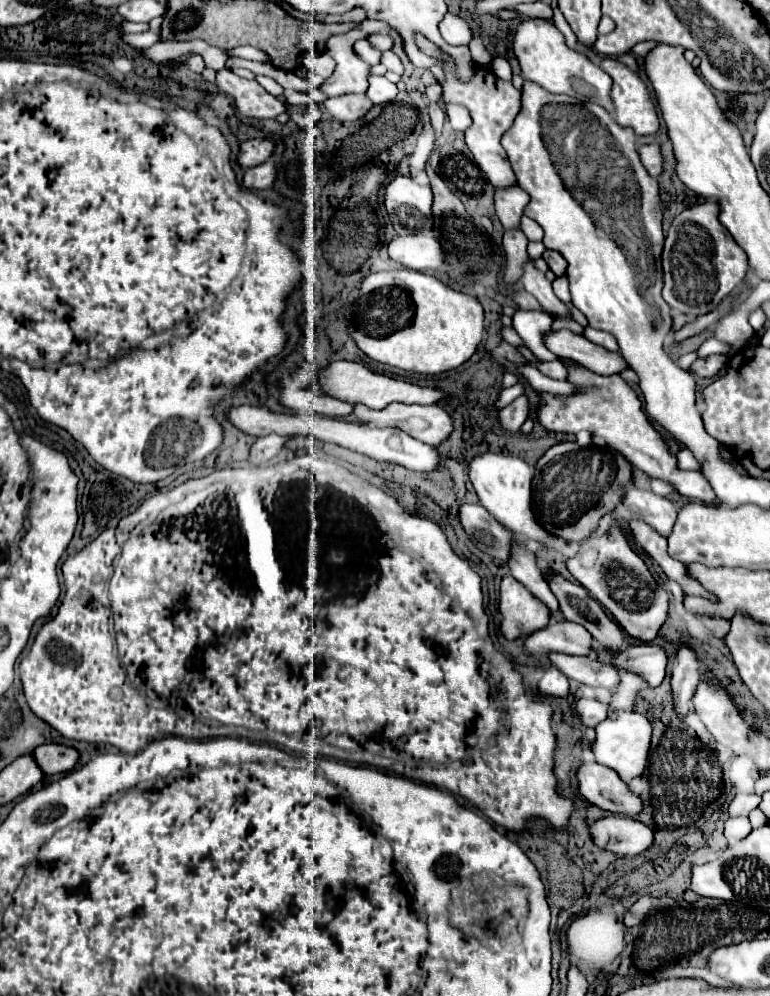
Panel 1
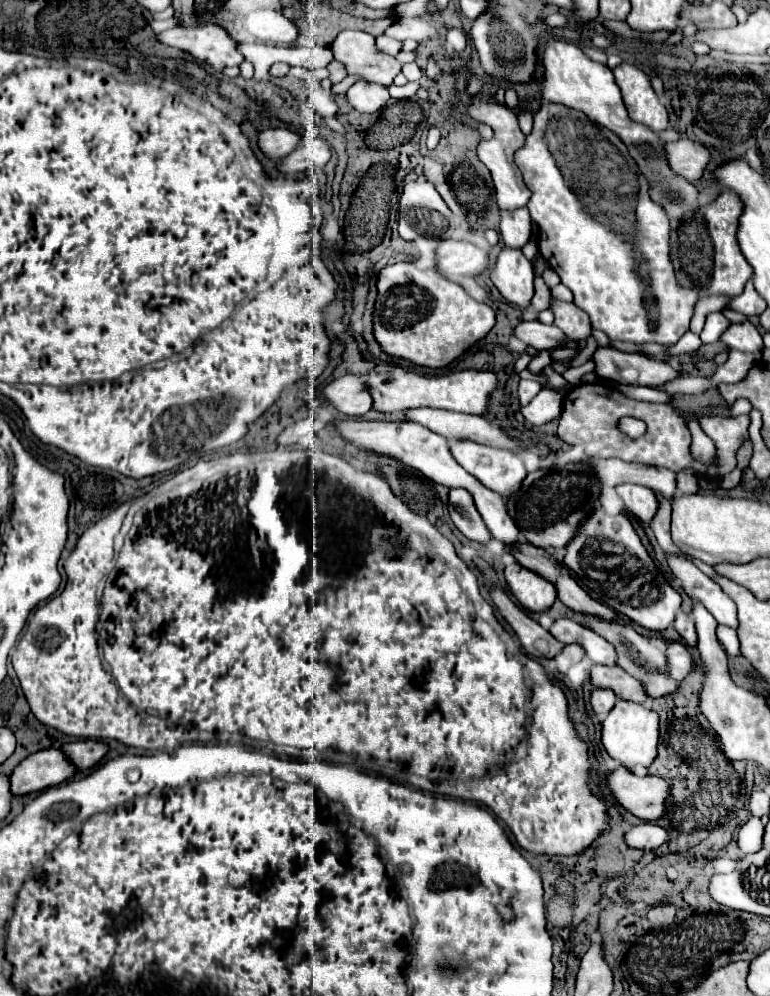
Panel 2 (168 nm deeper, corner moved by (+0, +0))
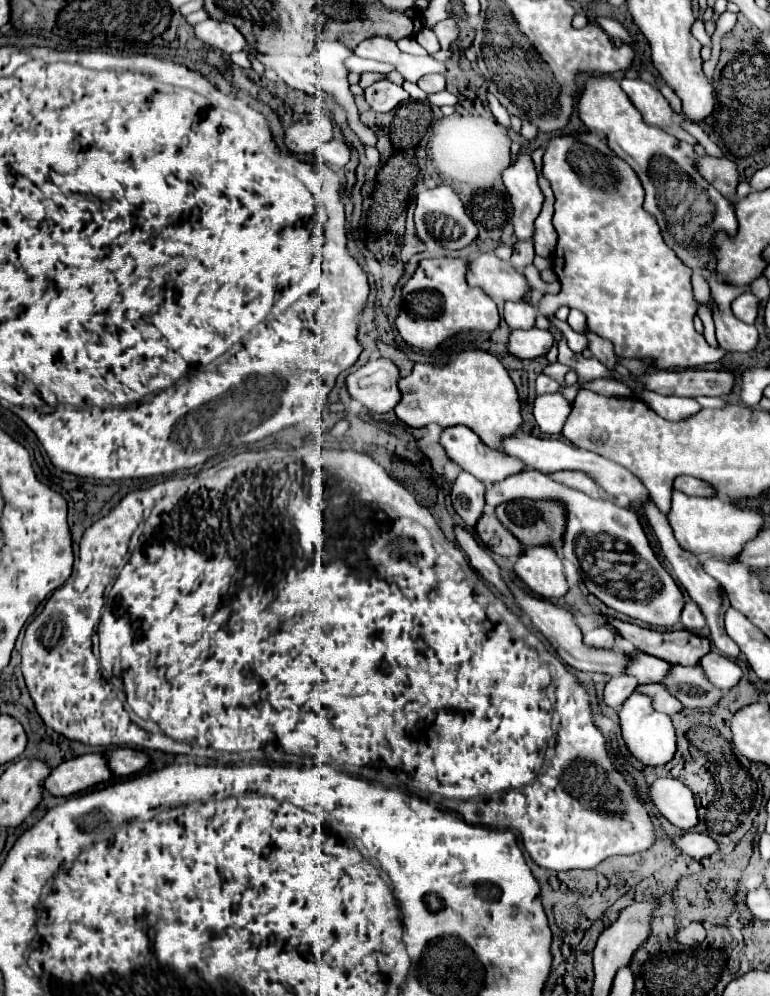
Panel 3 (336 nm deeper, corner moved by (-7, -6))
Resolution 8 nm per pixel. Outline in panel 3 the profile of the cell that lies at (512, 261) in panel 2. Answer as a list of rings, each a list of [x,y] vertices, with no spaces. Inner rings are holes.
[[[506,303],[504,321],[510,325],[510,329],[530,329],[536,323],[538,313],[538,305],[532,307],[532,303]]]

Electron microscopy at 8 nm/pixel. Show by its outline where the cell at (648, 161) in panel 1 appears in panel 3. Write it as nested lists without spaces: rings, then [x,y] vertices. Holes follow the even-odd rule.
[[[702,155],[696,159],[696,169],[702,177],[706,177],[724,197],[734,197],[738,185],[736,165],[726,157]]]

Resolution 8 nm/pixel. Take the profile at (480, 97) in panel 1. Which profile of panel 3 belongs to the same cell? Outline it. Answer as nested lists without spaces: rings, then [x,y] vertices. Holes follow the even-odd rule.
[[[520,151],[516,161],[502,171],[502,181],[506,185],[506,191],[510,193],[510,203],[514,207],[512,223],[516,237],[532,239],[534,221],[544,203],[532,155]]]

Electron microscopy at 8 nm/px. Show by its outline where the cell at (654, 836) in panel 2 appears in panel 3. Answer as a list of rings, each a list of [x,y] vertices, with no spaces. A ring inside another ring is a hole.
[[[686,831],[680,837],[674,837],[672,845],[676,849],[680,849],[682,853],[688,853],[690,857],[696,857],[696,859],[708,857],[718,849],[718,845],[708,835],[694,833],[694,831]]]

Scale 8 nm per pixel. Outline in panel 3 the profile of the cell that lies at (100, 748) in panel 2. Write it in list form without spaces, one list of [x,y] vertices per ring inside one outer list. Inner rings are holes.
[[[130,747],[110,749],[104,753],[104,757],[106,757],[110,771],[116,775],[132,775],[132,773],[140,771],[142,767],[146,767],[146,763],[148,763],[148,757],[144,753],[134,751]]]

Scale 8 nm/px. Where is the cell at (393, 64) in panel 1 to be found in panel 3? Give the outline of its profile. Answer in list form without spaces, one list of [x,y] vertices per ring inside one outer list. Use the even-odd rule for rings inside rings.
[[[434,73],[434,75],[424,75],[424,79],[418,81],[418,87],[424,89],[426,93],[436,93],[436,91],[442,91],[446,85],[446,79],[444,75],[440,73]]]

